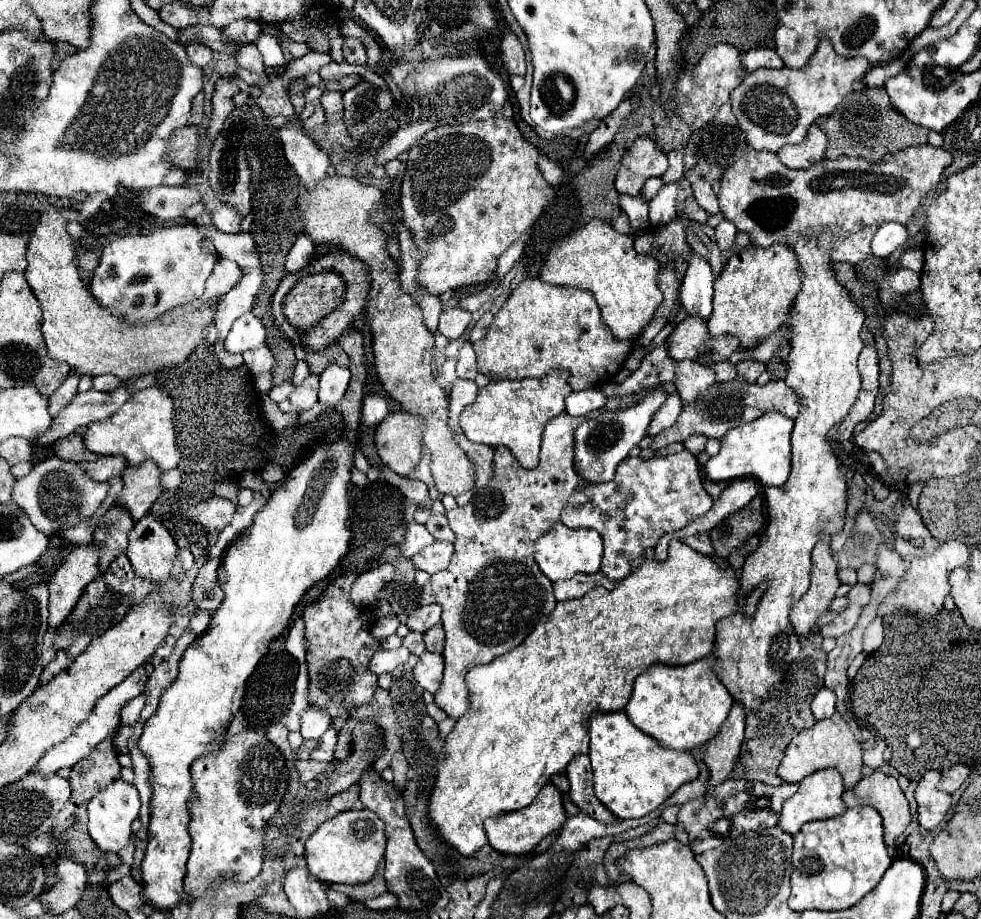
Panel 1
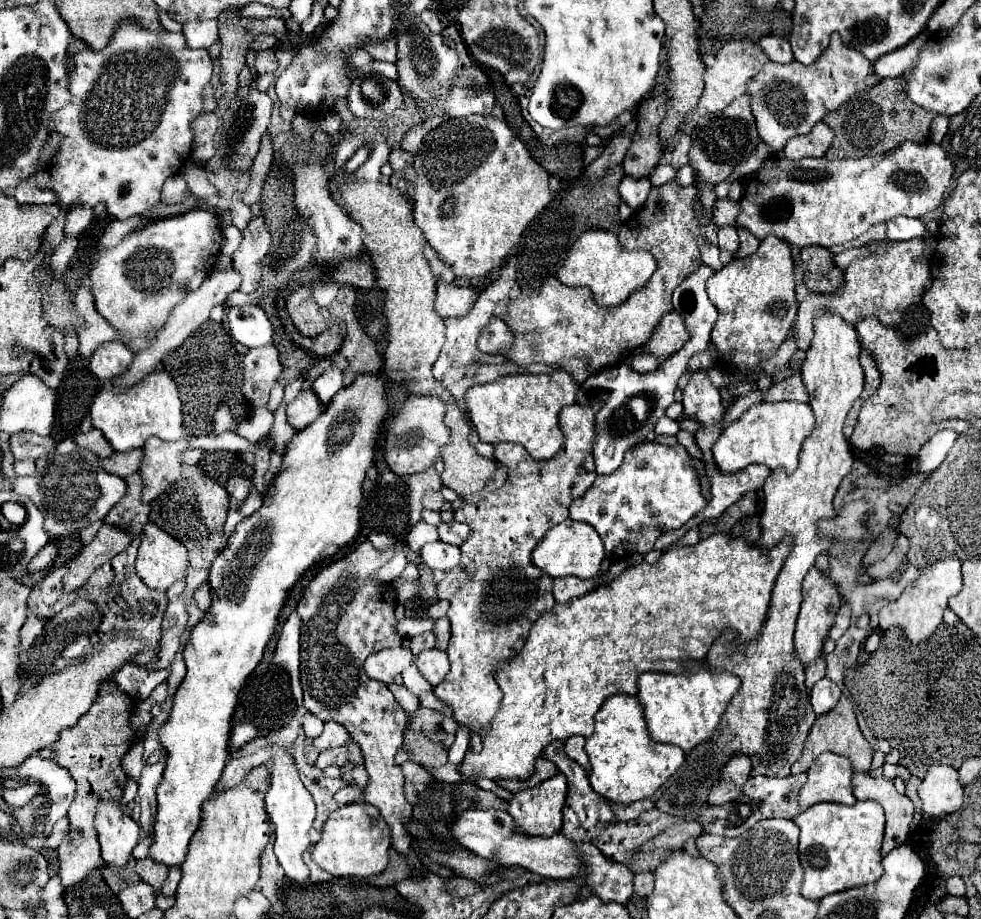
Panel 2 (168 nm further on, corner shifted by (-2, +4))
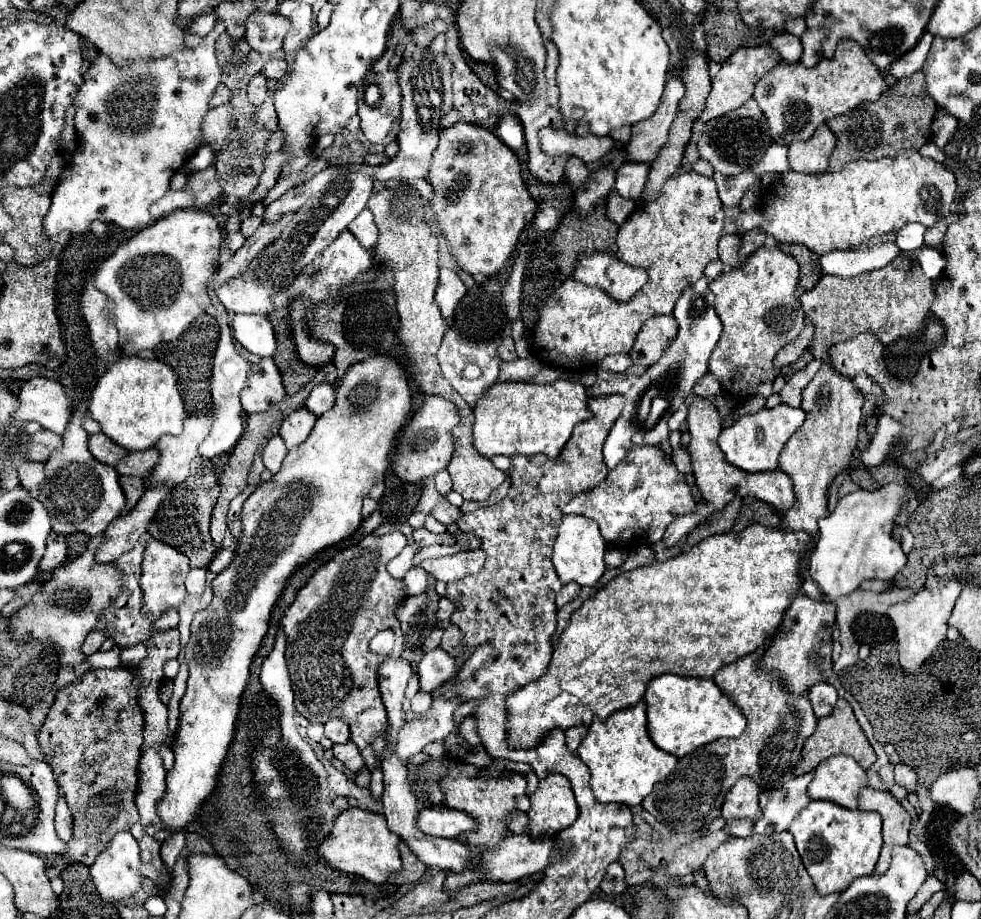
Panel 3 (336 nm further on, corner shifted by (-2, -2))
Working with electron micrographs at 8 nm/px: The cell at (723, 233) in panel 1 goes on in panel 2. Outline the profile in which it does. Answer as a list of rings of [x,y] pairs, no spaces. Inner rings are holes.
[[[720,227],[718,231],[718,247],[722,251],[728,251],[728,253],[736,253],[738,249],[738,235],[736,235],[736,227]]]

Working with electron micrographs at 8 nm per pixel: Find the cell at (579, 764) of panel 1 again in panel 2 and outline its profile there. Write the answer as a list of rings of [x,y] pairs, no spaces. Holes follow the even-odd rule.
[[[574,735],[564,743],[564,751],[570,759],[574,759],[578,765],[582,765],[586,771],[590,771],[590,763],[588,763],[588,755],[584,751],[584,737],[582,735]]]

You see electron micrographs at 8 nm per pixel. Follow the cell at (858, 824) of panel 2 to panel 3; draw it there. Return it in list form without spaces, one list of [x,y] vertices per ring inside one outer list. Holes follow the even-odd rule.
[[[810,801],[790,823],[796,849],[818,895],[842,893],[858,877],[874,873],[882,847],[882,817],[876,811],[846,809],[828,801]]]

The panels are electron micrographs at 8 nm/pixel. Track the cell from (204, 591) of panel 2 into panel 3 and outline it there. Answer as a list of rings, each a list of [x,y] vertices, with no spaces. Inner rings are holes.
[[[190,569],[186,577],[186,589],[190,595],[202,595],[206,589],[206,569]]]

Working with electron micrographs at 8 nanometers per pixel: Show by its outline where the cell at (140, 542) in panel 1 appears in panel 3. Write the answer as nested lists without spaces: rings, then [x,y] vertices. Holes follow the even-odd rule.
[[[150,539],[144,549],[144,561],[142,561],[142,577],[140,577],[140,587],[144,593],[144,613],[152,619],[158,619],[164,611],[168,609],[178,609],[178,605],[184,601],[186,589],[184,589],[184,579],[190,571],[186,555],[176,551],[174,547]]]

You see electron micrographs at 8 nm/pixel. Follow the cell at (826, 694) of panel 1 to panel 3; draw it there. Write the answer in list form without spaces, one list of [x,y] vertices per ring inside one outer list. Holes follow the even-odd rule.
[[[816,683],[810,687],[810,703],[814,707],[816,717],[826,717],[832,713],[836,701],[838,701],[838,691],[828,685],[828,683]]]

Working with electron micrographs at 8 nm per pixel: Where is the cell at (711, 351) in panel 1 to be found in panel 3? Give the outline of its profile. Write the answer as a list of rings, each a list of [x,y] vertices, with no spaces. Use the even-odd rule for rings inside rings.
[[[658,315],[654,319],[648,319],[646,327],[638,333],[638,339],[630,351],[630,357],[634,365],[650,367],[654,365],[662,353],[670,347],[670,343],[678,335],[678,323],[672,315]]]

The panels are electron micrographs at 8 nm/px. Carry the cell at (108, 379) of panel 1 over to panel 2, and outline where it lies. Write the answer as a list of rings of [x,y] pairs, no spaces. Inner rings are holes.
[[[106,341],[98,345],[98,349],[92,353],[90,369],[94,375],[98,375],[102,381],[108,381],[120,373],[124,373],[132,361],[132,351],[122,345],[120,341]]]

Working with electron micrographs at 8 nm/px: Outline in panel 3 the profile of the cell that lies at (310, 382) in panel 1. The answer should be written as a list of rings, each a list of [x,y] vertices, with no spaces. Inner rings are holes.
[[[306,407],[292,411],[280,425],[280,437],[284,439],[286,447],[290,449],[300,445],[310,435],[314,423],[316,423],[316,415],[310,413]]]

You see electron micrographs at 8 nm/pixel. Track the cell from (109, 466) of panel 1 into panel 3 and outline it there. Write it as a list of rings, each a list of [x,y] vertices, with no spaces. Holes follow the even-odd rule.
[[[150,447],[146,451],[134,451],[134,453],[128,453],[124,459],[118,461],[118,465],[114,467],[120,475],[136,475],[136,477],[142,477],[146,479],[146,475],[150,475],[152,467],[156,465],[158,461],[158,449],[156,447]]]

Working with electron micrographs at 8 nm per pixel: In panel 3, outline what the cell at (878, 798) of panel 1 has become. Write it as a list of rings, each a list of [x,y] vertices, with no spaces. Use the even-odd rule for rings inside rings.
[[[866,787],[860,791],[858,809],[862,811],[878,811],[882,815],[882,853],[876,865],[876,873],[886,873],[890,865],[890,853],[894,845],[908,845],[908,831],[910,831],[910,815],[908,811],[892,797],[888,791],[878,791]]]

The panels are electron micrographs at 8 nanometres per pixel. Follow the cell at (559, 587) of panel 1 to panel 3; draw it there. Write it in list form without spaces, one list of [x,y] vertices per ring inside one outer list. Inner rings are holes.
[[[566,583],[566,585],[560,589],[560,593],[556,595],[556,607],[560,609],[562,605],[574,601],[574,599],[578,597],[578,593],[580,593],[580,585],[578,585],[578,583]]]

